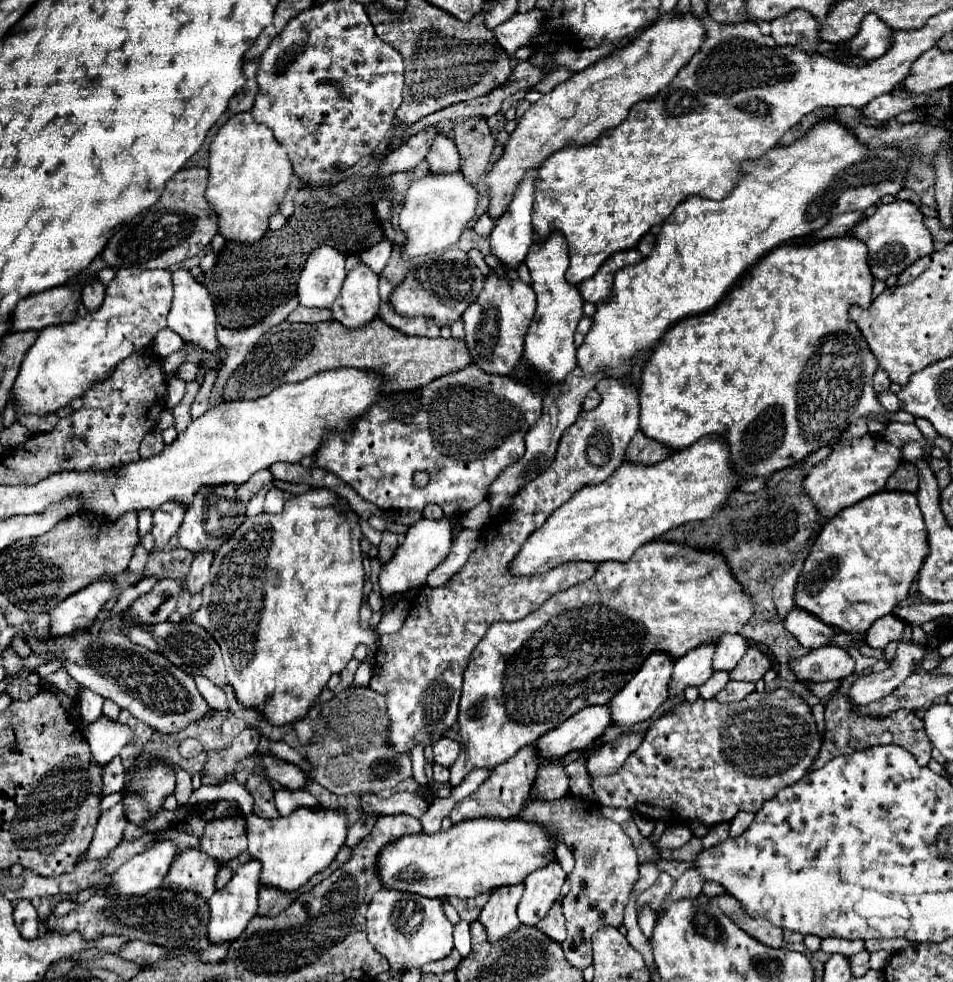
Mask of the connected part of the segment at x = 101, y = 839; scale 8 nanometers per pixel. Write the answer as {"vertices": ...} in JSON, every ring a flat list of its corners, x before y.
{"vertices":[[118,803,112,809,104,811,98,819,94,837,90,847,86,849,84,859,102,859,122,841,122,831,126,827,126,817,124,817,124,805]]}

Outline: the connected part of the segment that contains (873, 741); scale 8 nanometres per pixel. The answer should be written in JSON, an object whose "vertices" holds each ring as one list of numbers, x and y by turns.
{"vertices":[[834,695,828,703,826,703,826,739,822,743,822,749,818,753,818,757,814,759,814,765,810,767,810,771,820,769,824,763,828,763,832,757,836,755,850,755,854,751,862,751,866,747,874,747,874,745,900,745,902,749,910,751,918,765,928,765,928,761,932,759,930,751,932,751,932,743,926,737,924,731,924,723,922,719,918,719,912,711,900,709,896,713,892,713,890,717,884,719,876,719,876,717,858,717,854,715,854,711,850,709,848,699]]}

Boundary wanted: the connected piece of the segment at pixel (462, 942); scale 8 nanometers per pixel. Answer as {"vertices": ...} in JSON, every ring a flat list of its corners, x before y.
{"vertices":[[460,921,454,927,454,947,460,951,462,957,468,957,470,953,470,925]]}

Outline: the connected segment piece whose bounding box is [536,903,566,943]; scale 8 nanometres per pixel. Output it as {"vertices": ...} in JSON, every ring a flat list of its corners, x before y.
{"vertices":[[556,903,550,913,550,917,546,917,542,923,538,923,536,927,546,933,546,937,550,937,552,941,558,941,562,943,566,939,566,921,564,921,564,915,562,915,562,907,560,903]]}

